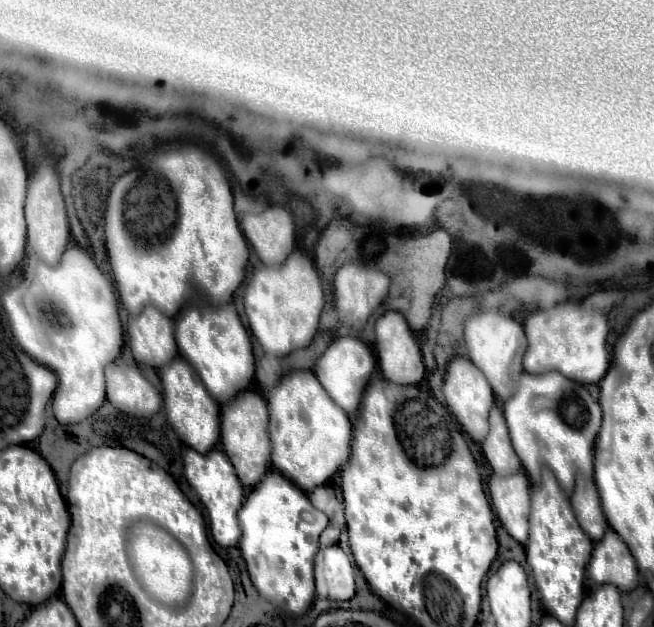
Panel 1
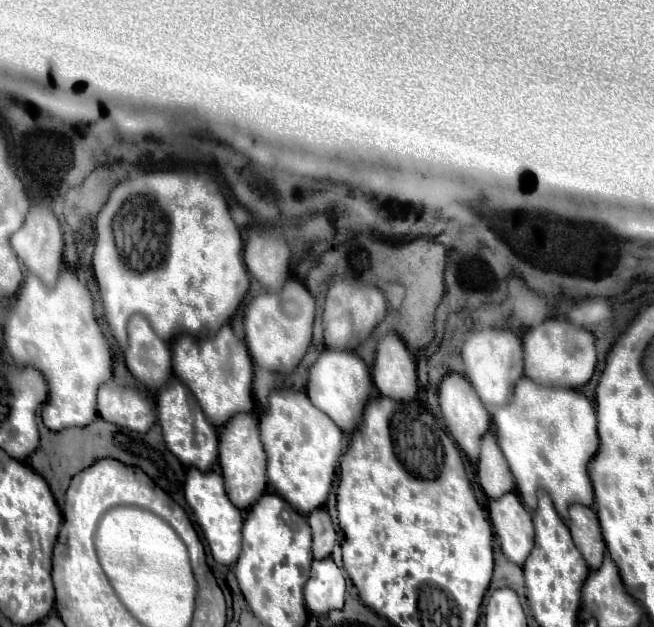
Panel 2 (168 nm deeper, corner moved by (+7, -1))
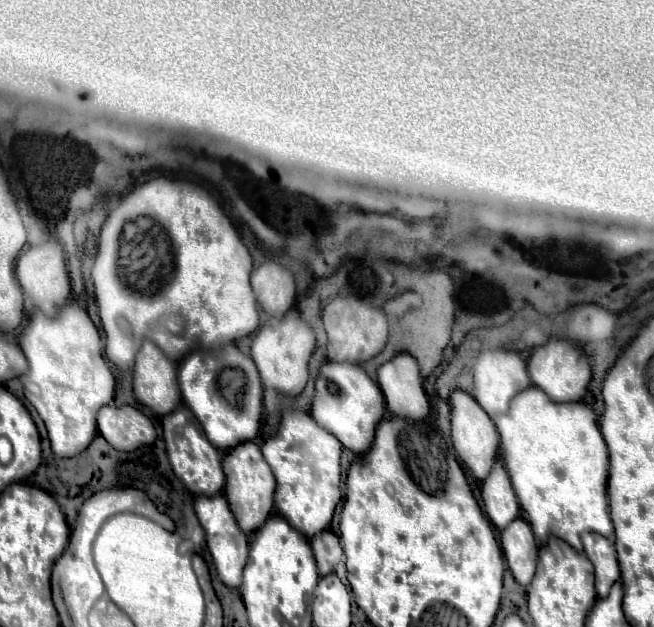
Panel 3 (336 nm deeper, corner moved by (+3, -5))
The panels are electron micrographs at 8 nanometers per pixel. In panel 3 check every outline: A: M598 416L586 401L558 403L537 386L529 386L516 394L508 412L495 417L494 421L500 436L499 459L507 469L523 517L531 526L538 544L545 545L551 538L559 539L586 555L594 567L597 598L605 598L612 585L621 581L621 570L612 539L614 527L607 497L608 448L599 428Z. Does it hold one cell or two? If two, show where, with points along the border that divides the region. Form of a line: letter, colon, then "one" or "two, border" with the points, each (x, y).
A: two, border (611, 538), (590, 531), (585, 532), (580, 537), (583, 552)

